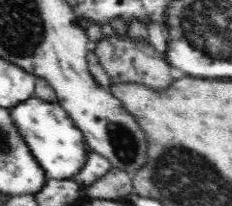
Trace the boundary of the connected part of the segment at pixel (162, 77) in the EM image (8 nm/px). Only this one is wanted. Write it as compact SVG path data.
M116 35L106 37L96 45L96 58L110 76L112 86L121 83L144 83L152 89L164 89L174 78L170 75L170 67L150 41L118 39Z

